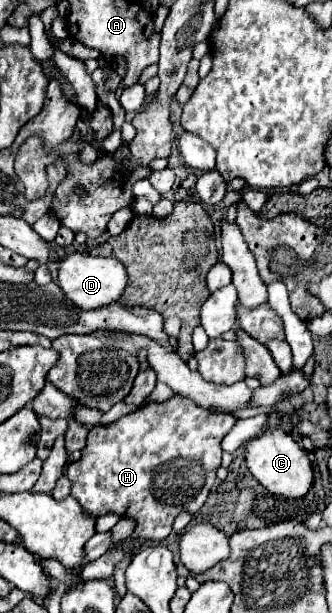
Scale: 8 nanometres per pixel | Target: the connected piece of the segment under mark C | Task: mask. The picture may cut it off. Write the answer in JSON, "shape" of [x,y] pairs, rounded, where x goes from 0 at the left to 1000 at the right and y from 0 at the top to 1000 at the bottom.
{"shape":[[[846,701],[792,705],[738,724],[738,760],[762,773],[762,780],[792,790],[816,806],[864,809],[864,812],[913,812],[943,790],[943,763],[925,737]]]}

